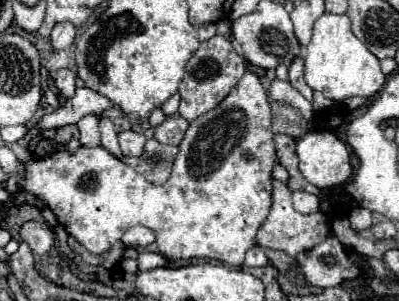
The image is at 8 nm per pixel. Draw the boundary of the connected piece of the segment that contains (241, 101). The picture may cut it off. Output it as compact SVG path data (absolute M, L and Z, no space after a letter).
M245 72L245 76L237 82L237 86L229 92L229 96L213 110L205 112L203 116L195 118L189 122L189 128L185 132L185 138L183 142L179 144L179 152L175 156L175 164L173 164L173 172L169 176L169 180L165 184L151 184L147 182L139 172L135 172L129 164L125 164L123 160L119 160L117 156L113 156L109 150L105 150L103 146L95 146L95 148L85 148L81 146L75 154L69 152L67 148L65 150L59 150L55 154L51 154L49 158L43 158L43 160L31 160L31 162L25 162L25 186L21 186L23 190L27 192L33 192L35 196L39 196L51 210L53 214L59 218L59 222L65 226L65 230L77 240L81 242L89 252L93 254L101 254L105 250L109 250L115 242L121 240L121 236L125 234L125 230L129 230L131 226L147 226L155 232L157 236L157 246L159 246L159 254L165 258L165 260L189 260L189 258L213 258L213 260L221 260L229 266L235 266L235 268L241 268L243 266L243 260L245 260L245 252L249 248L255 248L257 246L257 230L261 228L261 224L265 222L267 214L269 214L269 208L271 208L271 192L273 192L273 168L277 166L277 150L273 146L273 132L271 132L271 106L269 106L269 100L267 100L267 92L265 88L261 86L259 78L253 74L253 72Z

